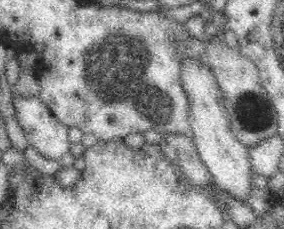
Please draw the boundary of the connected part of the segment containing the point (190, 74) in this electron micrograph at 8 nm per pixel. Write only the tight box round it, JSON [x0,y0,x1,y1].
[181,60,253,201]

